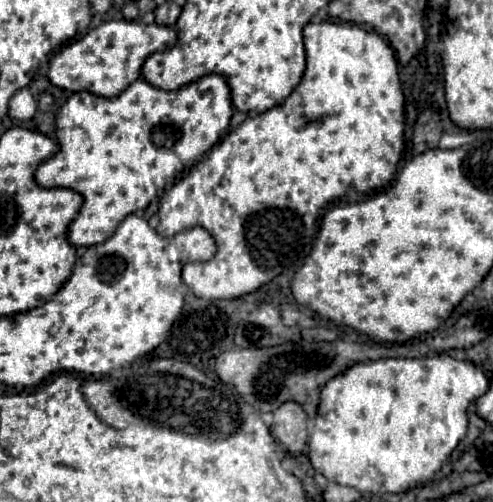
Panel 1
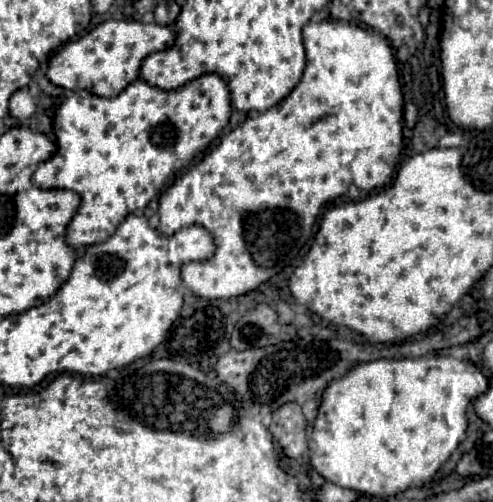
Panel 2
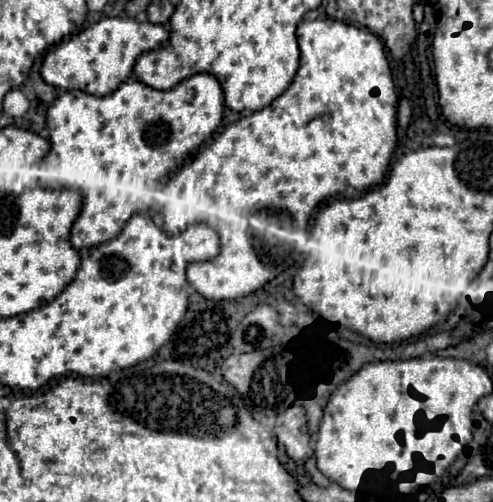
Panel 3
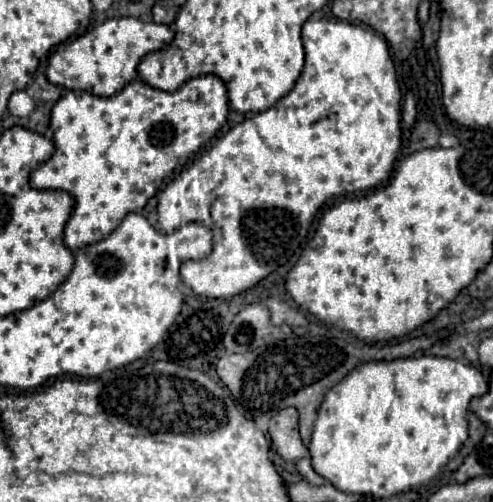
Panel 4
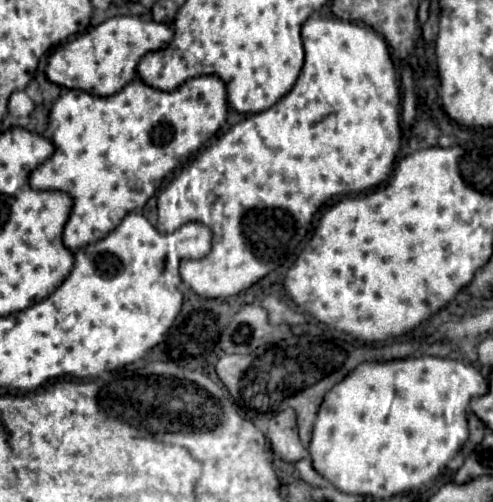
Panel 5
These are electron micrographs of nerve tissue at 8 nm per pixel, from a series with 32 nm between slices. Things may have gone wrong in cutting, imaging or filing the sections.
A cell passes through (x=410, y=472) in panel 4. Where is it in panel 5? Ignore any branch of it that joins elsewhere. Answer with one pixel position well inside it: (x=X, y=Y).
(x=386, y=429)

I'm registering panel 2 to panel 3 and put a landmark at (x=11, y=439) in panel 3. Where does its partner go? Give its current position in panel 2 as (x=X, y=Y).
(x=5, y=438)

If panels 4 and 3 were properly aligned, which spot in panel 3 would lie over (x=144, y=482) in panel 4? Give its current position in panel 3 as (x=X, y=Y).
(x=150, y=483)

